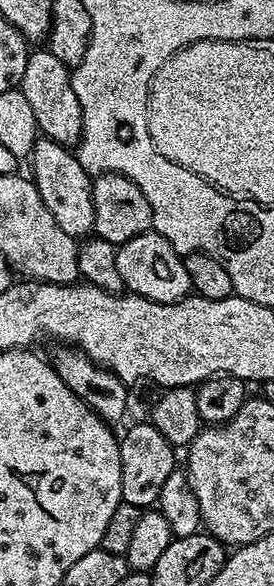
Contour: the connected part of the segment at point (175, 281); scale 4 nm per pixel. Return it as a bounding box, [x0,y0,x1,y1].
[117,231,192,304]

